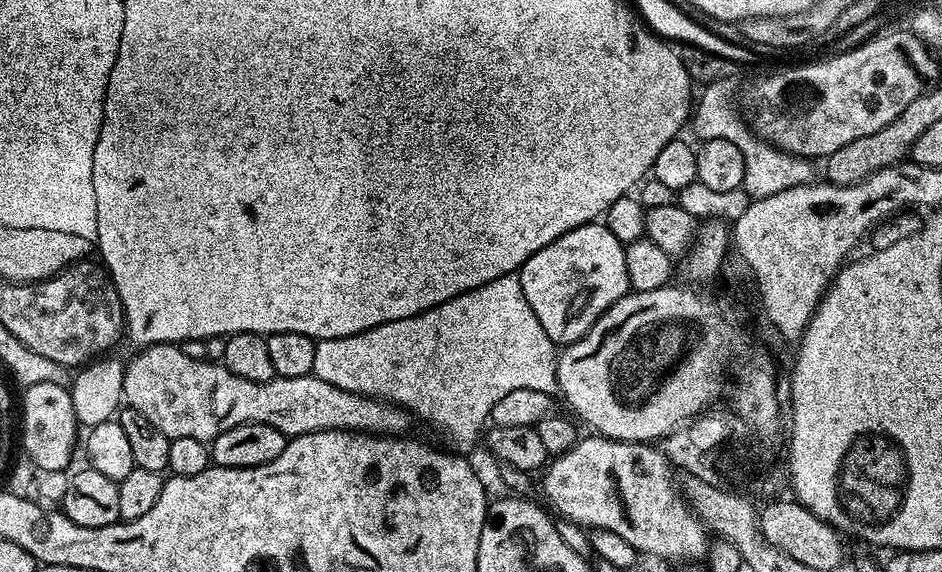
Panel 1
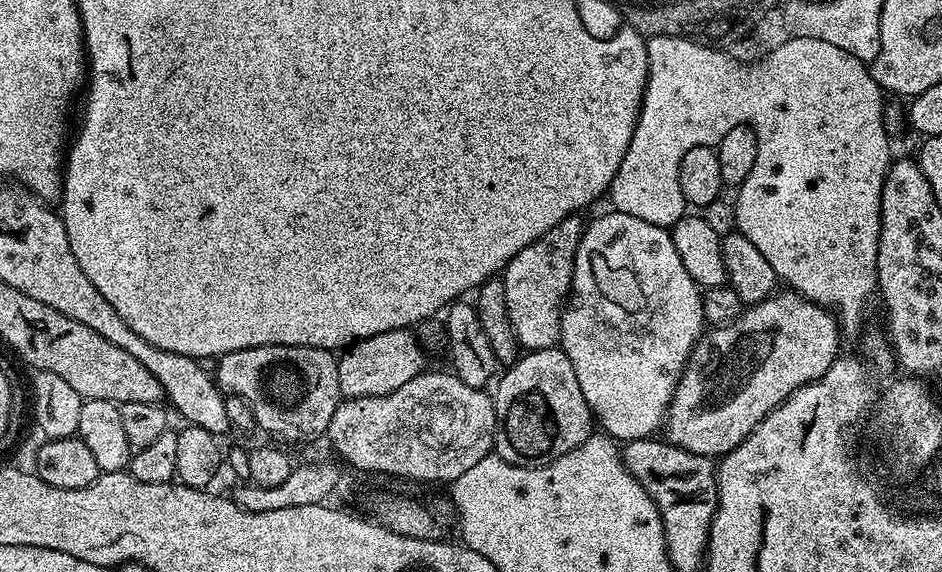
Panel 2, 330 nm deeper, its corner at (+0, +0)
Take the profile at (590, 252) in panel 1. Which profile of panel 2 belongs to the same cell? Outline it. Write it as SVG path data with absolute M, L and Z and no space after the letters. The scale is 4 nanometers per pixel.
M608 210L605 216L600 216L592 225L585 227L580 233L580 241L576 247L576 257L572 267L572 286L570 299L560 313L560 339L559 347L564 349L566 358L570 358L570 366L574 366L574 374L578 374L578 386L582 386L582 394L592 408L595 423L607 435L617 442L642 440L653 435L656 427L661 427L672 391L687 363L688 355L693 345L702 335L705 327L704 304L701 289L686 274L686 266L682 266L682 258L678 258L678 250L674 250L672 234L668 228L659 228L650 222L642 222L642 218L630 218L630 214L622 214L615 210Z

